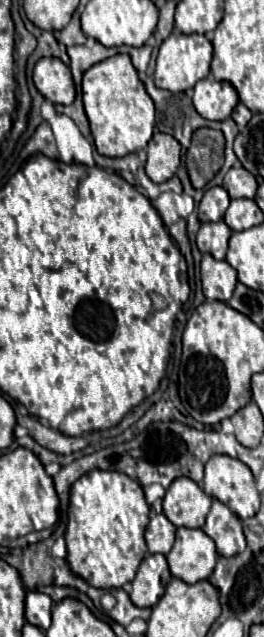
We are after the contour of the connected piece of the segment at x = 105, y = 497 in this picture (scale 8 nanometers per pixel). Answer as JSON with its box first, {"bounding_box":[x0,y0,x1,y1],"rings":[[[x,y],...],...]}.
{"bounding_box":[66,470,150,590],"rings":[[[92,470],[76,480],[70,490],[66,528],[66,562],[72,574],[102,590],[122,588],[126,582],[132,582],[148,552],[144,542],[148,516],[150,506],[144,500],[142,486],[122,472]]]}

